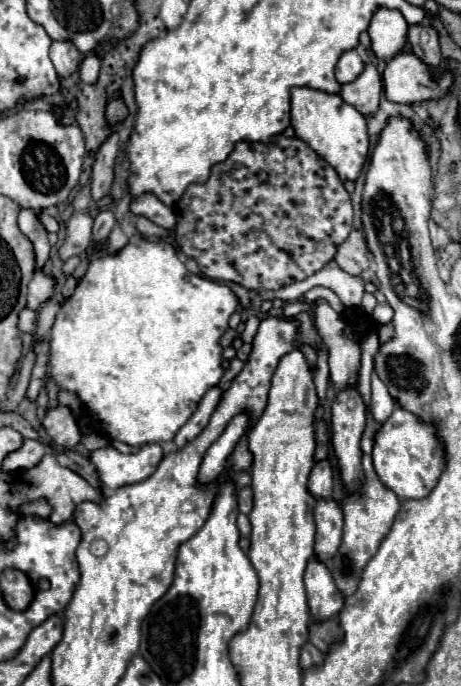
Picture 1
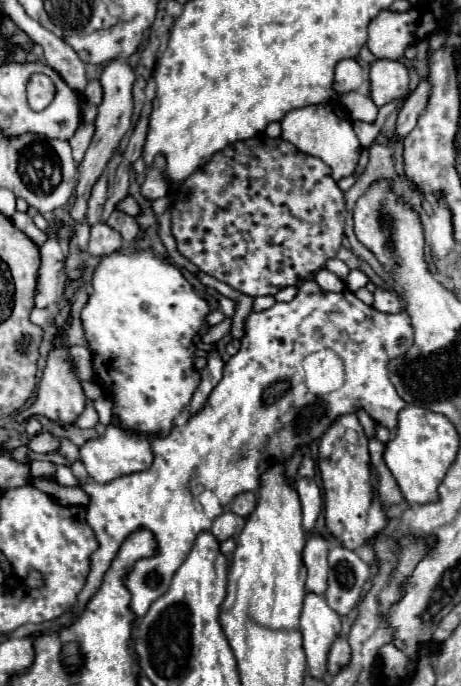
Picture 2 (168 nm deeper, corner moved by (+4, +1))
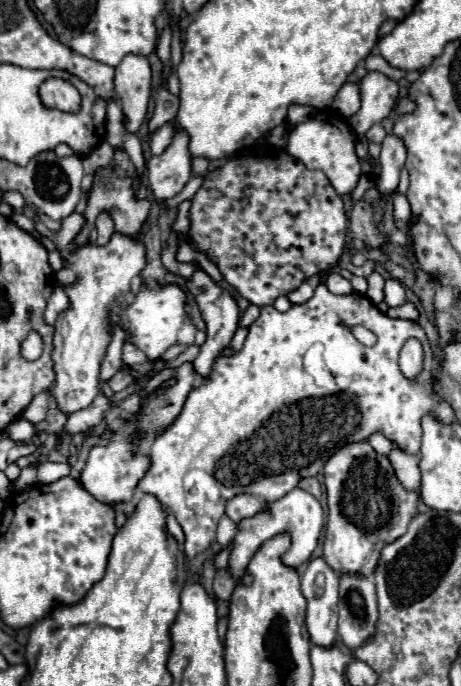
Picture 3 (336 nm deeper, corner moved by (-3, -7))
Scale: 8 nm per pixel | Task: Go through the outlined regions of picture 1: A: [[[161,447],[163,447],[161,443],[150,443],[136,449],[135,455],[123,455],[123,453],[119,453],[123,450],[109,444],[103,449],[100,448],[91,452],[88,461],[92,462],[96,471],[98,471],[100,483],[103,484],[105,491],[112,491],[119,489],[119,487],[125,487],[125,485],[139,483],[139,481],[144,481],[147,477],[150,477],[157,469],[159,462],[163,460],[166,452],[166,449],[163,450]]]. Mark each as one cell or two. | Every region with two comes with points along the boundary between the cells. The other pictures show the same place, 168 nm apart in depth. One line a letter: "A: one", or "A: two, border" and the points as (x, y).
A: one

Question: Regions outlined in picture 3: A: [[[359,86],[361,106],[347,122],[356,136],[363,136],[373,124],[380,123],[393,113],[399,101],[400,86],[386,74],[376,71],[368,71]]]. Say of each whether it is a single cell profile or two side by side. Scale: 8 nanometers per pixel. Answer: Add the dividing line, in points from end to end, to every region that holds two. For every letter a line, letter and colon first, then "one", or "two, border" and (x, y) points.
A: one

